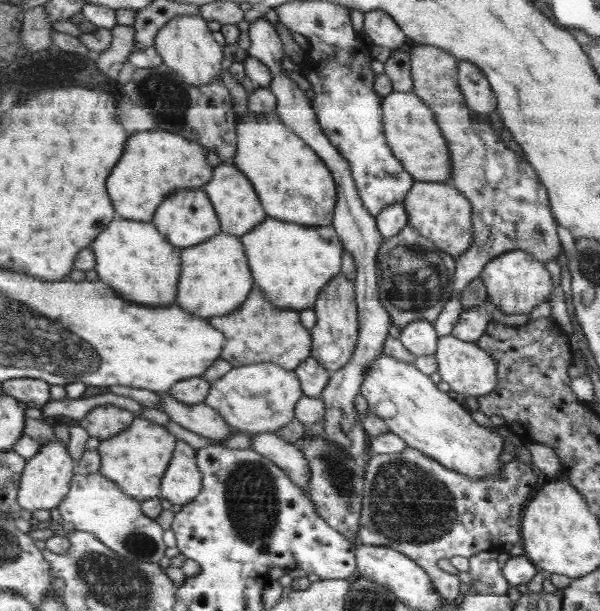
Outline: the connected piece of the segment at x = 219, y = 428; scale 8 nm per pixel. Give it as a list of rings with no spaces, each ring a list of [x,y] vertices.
[[[167,391],[159,392],[159,396],[165,414],[183,428],[203,437],[215,439],[216,442],[225,442],[227,437],[233,435],[233,427],[206,402],[188,405],[171,397]]]

